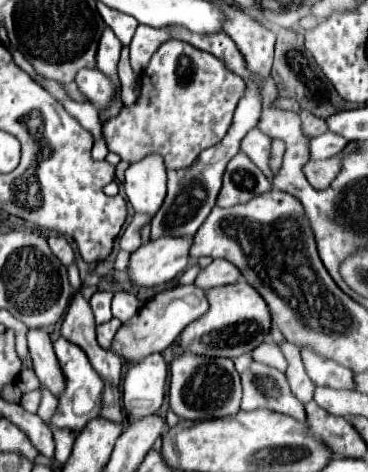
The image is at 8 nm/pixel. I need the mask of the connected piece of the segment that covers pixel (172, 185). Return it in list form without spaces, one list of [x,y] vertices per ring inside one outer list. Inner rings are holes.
[[[251,86],[251,88],[247,88],[245,96],[241,98],[241,102],[235,110],[235,116],[233,116],[233,124],[231,124],[229,132],[225,134],[225,138],[219,144],[215,144],[213,148],[207,148],[205,152],[201,152],[199,158],[189,168],[183,168],[181,172],[167,172],[167,176],[169,176],[167,198],[151,222],[151,238],[153,240],[159,236],[193,236],[199,230],[199,226],[205,222],[211,208],[215,206],[227,162],[239,152],[241,138],[251,128],[257,126],[259,116],[261,116],[261,96]]]

